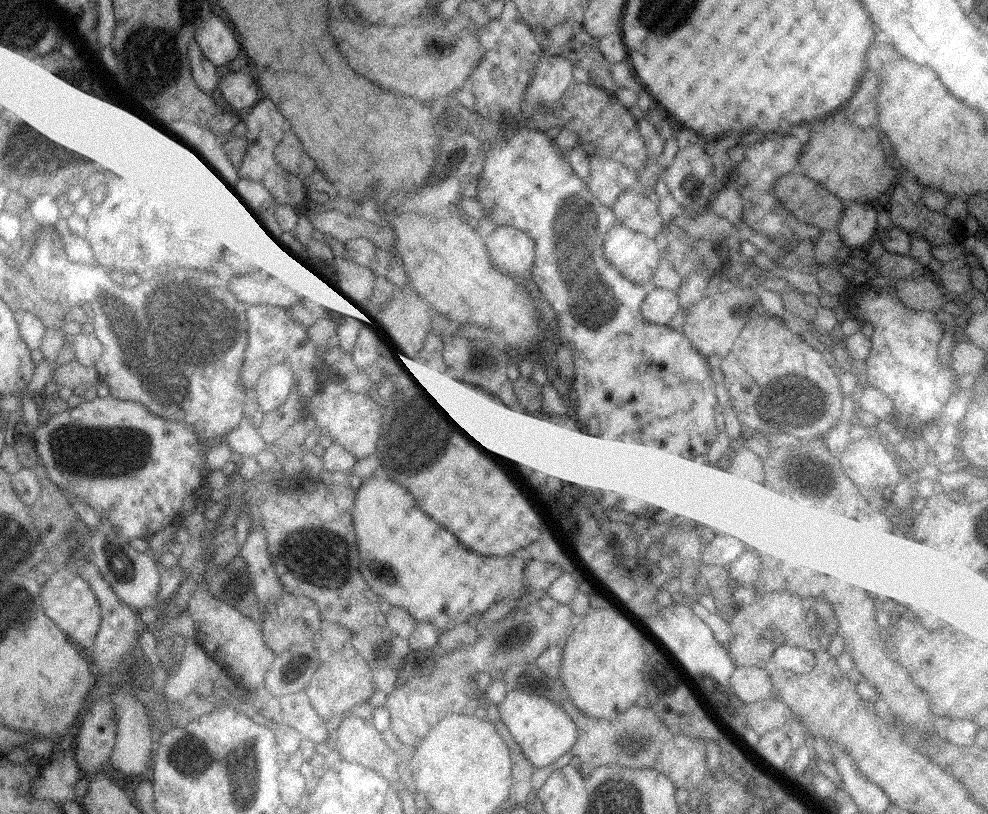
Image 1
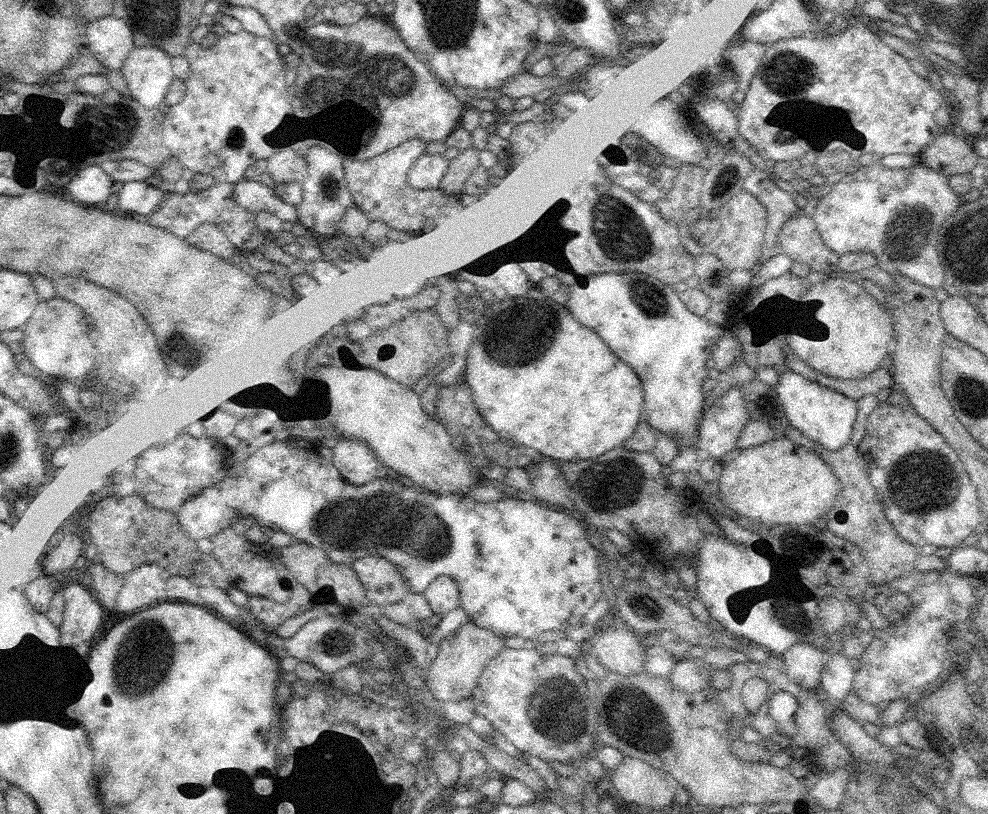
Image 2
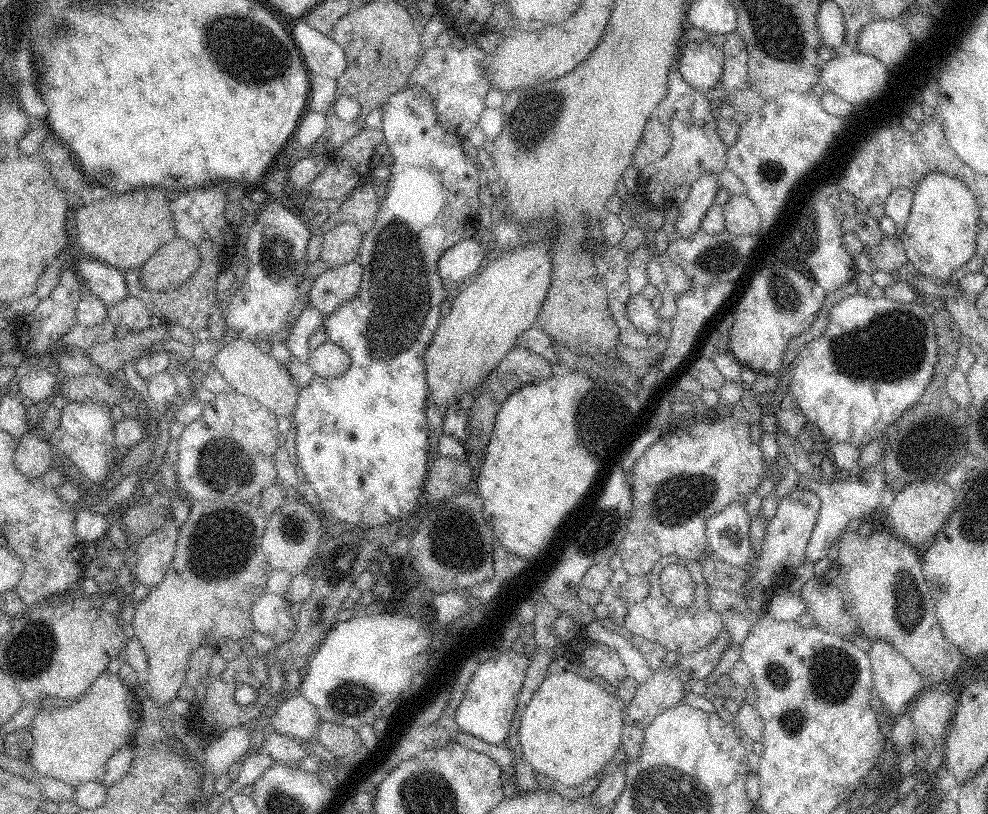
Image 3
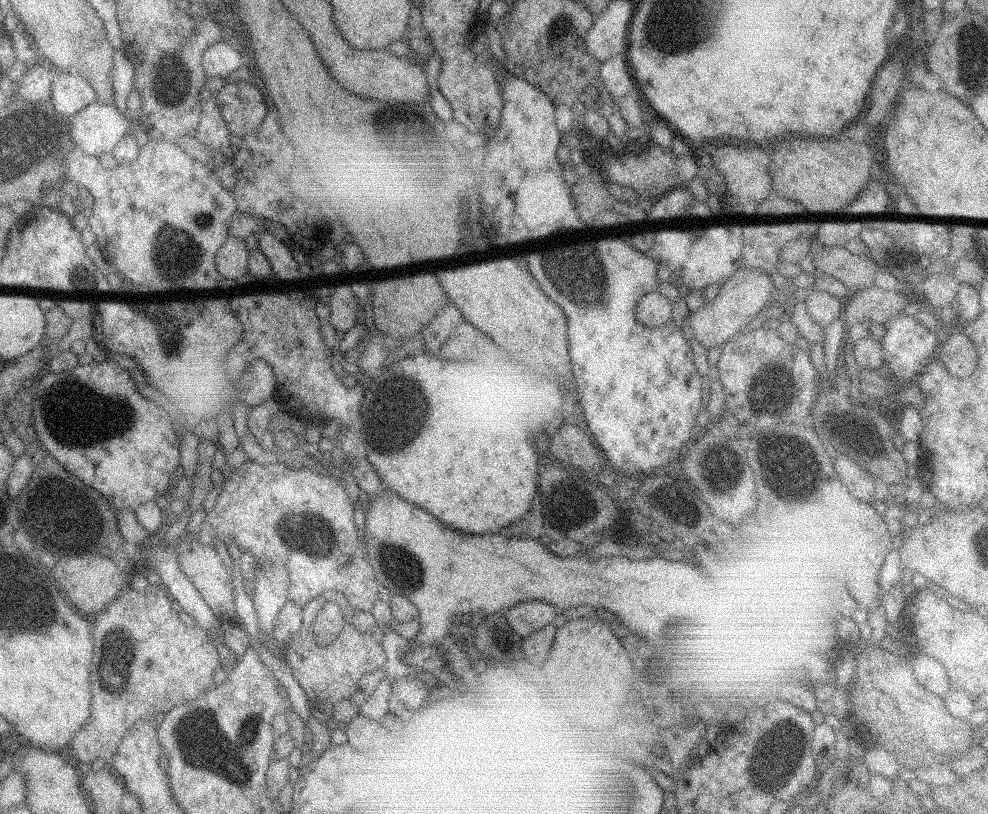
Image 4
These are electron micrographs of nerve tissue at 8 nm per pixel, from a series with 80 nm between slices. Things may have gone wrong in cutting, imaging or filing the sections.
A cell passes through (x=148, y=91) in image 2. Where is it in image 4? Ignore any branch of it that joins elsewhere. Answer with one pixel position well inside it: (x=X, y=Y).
(x=97, y=130)

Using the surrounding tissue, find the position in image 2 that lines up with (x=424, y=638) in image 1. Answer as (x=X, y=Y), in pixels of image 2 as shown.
(x=714, y=320)

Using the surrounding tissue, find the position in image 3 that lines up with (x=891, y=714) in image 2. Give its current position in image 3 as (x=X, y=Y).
(x=244, y=802)

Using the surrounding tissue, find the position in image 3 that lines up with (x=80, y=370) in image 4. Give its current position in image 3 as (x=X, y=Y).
(x=882, y=301)

